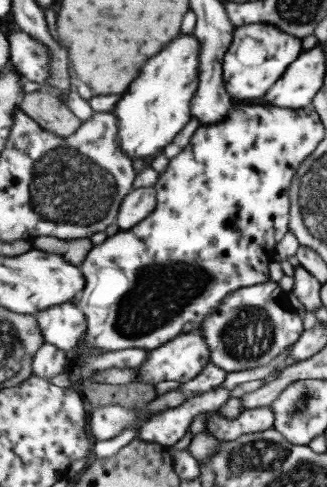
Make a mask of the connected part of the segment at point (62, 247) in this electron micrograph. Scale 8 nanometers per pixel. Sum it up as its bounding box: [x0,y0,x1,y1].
[32,236,95,265]

